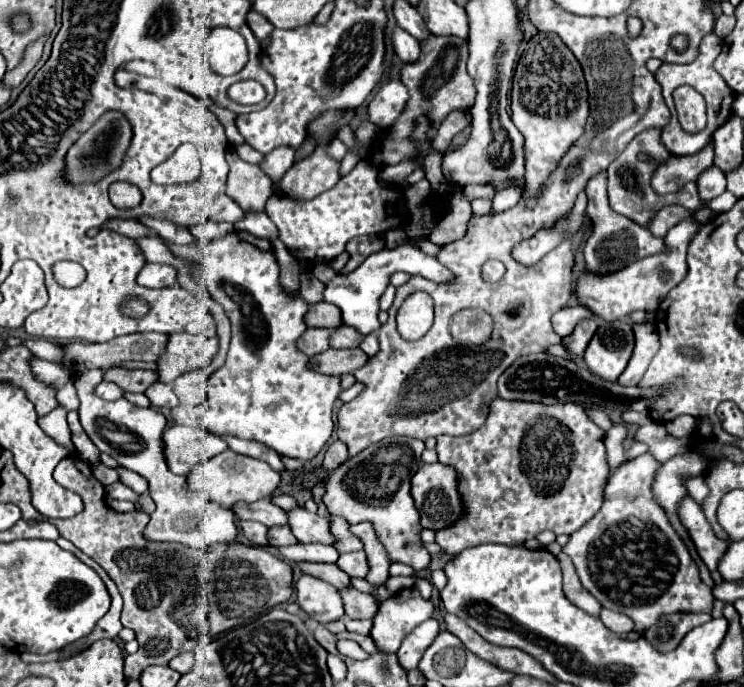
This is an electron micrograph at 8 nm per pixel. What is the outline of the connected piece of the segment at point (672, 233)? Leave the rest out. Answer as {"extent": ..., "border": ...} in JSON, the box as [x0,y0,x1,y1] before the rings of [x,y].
{"extent":[575,213,701,321],"border":[[[691,213],[687,219],[681,219],[675,227],[671,227],[667,231],[665,241],[667,241],[669,251],[665,251],[661,255],[651,255],[651,257],[639,259],[639,261],[631,263],[627,269],[607,273],[607,275],[597,275],[597,273],[585,271],[577,279],[575,297],[579,299],[579,303],[583,307],[593,311],[593,315],[597,315],[603,321],[627,317],[635,309],[657,309],[659,303],[667,297],[667,293],[679,281],[683,281],[683,277],[687,275],[685,257],[687,257],[687,249],[689,249],[691,239],[695,237],[695,233],[699,233],[699,227],[701,227],[701,223]]]}

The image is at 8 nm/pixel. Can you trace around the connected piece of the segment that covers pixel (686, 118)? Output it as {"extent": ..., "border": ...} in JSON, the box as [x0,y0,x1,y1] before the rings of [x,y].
{"extent":[673,87,707,133],"border":[[[679,87],[673,91],[673,99],[681,127],[693,133],[701,131],[707,123],[703,97],[693,87]]]}

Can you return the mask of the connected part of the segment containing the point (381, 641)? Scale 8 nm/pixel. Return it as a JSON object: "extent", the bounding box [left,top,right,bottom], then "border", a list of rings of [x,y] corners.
{"extent":[371,589,433,653],"border":[[[403,589],[381,601],[371,629],[377,649],[383,653],[397,653],[401,641],[417,625],[431,619],[433,611],[433,603],[423,599],[415,589]]]}

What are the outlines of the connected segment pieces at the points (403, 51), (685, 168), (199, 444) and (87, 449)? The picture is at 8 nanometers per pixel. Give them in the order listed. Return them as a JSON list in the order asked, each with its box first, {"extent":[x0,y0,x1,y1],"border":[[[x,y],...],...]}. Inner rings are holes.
[{"extent":[391,27,419,61],"border":[[[401,27],[393,29],[391,41],[393,41],[395,53],[399,55],[401,61],[411,61],[411,59],[415,61],[419,57],[419,41],[415,37],[411,37],[407,31],[403,31]]]},{"extent":[651,141,713,195],"border":[[[713,141],[699,151],[699,155],[691,157],[675,157],[671,155],[665,165],[661,165],[651,179],[651,187],[657,195],[675,193],[687,181],[695,181],[699,173],[703,173],[709,165],[713,165]]]},{"extent":[163,427,227,475],"border":[[[169,427],[163,435],[163,455],[167,467],[175,475],[187,475],[193,465],[203,463],[221,451],[227,449],[227,443],[201,427]]]},{"extent":[67,411,101,465],"border":[[[69,411],[67,421],[69,421],[69,429],[71,429],[71,441],[73,441],[73,445],[75,445],[77,453],[79,453],[79,459],[83,459],[89,465],[99,463],[101,451],[95,447],[95,443],[83,431],[83,427],[79,423],[79,413],[77,411]]]}]

